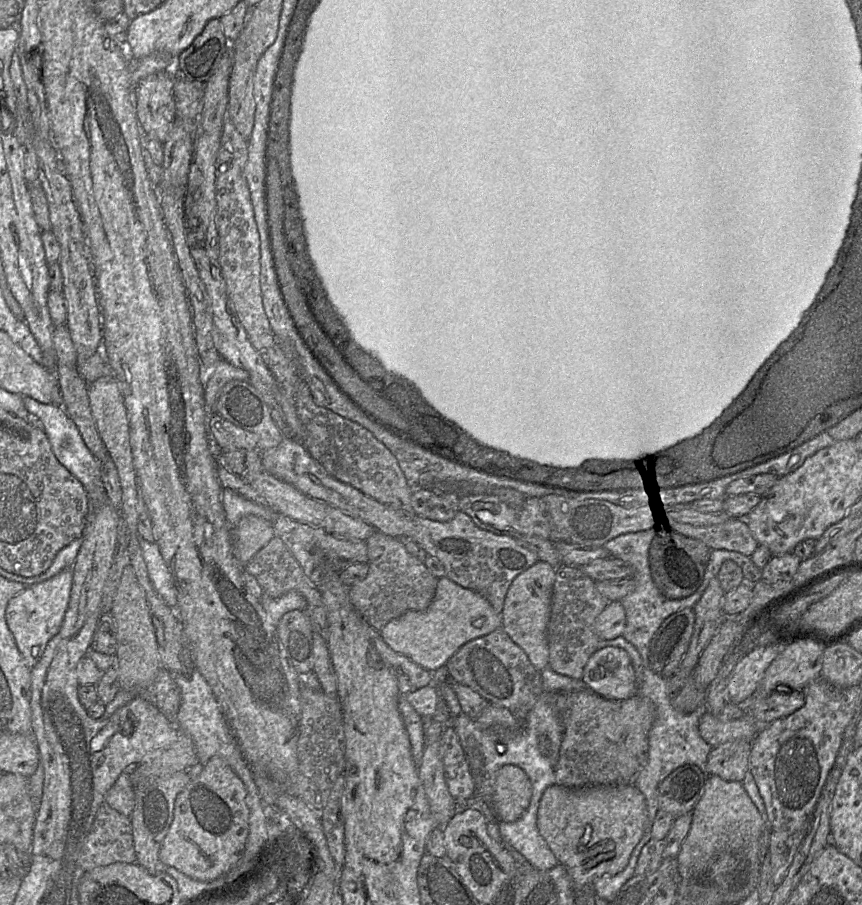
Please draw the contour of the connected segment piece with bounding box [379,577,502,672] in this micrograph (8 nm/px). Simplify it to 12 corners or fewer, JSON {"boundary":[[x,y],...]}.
{"boundary":[[444,577],[426,610],[379,634],[435,672],[464,644],[500,629],[485,598]]}

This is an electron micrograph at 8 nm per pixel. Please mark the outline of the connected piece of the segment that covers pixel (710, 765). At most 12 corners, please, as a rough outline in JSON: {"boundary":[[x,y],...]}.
{"boundary":[[751,741],[712,748],[707,775],[742,782]]}

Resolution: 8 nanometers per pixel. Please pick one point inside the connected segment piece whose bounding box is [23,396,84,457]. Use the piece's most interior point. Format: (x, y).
(59, 428)

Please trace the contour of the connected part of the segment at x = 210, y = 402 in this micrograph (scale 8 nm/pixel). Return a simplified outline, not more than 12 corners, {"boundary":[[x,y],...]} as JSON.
{"boundary":[[220,359],[204,385],[205,408],[216,413],[223,386],[248,381],[248,373]]}

